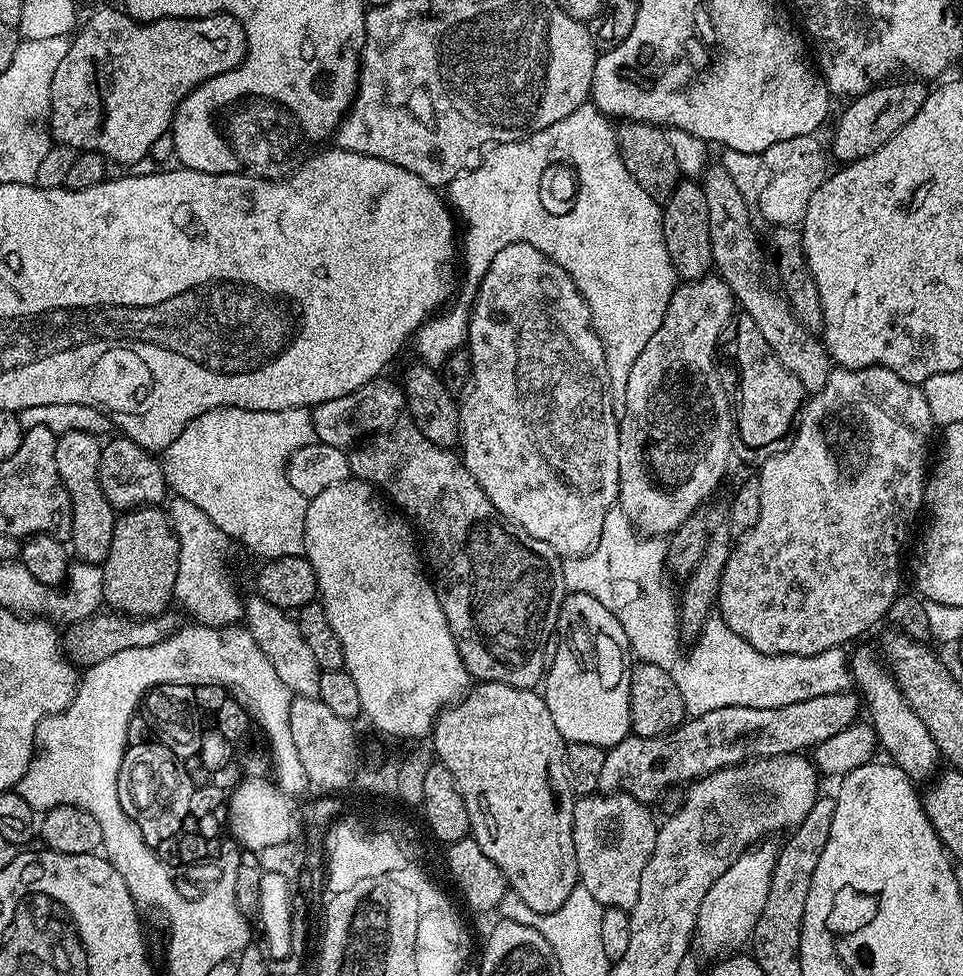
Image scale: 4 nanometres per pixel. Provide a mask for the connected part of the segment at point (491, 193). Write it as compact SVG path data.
M591 102L578 106L574 114L566 114L562 122L554 122L554 126L546 126L546 130L538 130L521 140L495 145L489 152L492 153L473 172L465 170L447 185L447 199L459 223L468 227L462 232L464 268L462 264L458 291L451 303L417 330L414 337L416 352L420 355L417 357L428 367L439 369L450 353L465 347L468 313L472 311L476 292L497 249L508 244L529 244L562 266L582 294L590 310L592 329L598 334L606 354L612 409L619 418L626 410L626 382L630 382L630 370L634 362L638 362L638 354L646 350L646 342L654 338L654 330L662 326L666 306L678 283L662 234L664 214L661 205L646 194L638 182L634 182L630 170L626 170L626 162L622 160L613 121Z

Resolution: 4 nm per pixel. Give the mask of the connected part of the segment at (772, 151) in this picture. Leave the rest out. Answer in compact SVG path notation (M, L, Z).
M815 135L788 138L761 153L761 166L756 177L757 204L769 225L795 227L803 223L810 198L828 174L827 153L824 154L816 139Z

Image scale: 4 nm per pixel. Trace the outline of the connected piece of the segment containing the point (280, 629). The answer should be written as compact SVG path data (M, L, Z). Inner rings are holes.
M252 594L244 604L243 619L248 620L246 631L254 638L254 642L258 642L262 654L266 654L270 666L274 666L278 678L282 679L295 697L317 698L320 667L318 662L314 662L314 653L310 651L310 646L306 646L306 638L302 638L299 623L288 616L291 615L285 609L266 602L259 594Z

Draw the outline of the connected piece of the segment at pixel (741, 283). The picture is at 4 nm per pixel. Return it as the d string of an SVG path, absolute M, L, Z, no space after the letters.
M712 162L704 169L702 187L706 194L706 206L710 210L710 250L715 275L730 286L733 301L744 307L741 308L743 315L754 318L754 326L758 326L762 338L766 338L778 362L782 362L782 366L786 366L786 370L802 382L805 393L822 390L834 367L832 357L824 348L823 339L815 332L806 331L802 322L798 322L787 296L778 287L778 277L770 267L766 252L764 257L756 241L758 232L751 225L746 200L737 184L720 162Z

